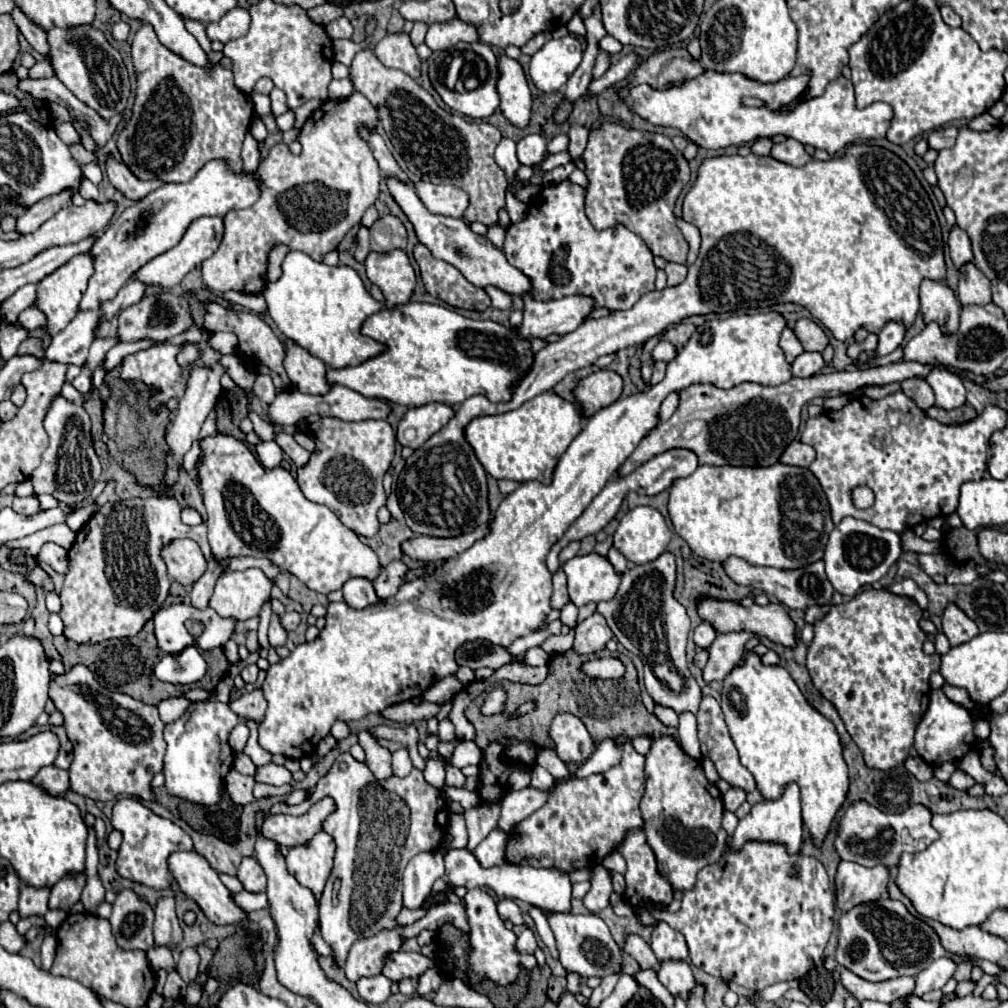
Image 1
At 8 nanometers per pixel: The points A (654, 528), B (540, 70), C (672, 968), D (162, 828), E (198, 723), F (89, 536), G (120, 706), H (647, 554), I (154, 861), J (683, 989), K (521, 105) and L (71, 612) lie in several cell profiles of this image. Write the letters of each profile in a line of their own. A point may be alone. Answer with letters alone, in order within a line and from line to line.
A H
B
C J
D I
E
F L
G
K

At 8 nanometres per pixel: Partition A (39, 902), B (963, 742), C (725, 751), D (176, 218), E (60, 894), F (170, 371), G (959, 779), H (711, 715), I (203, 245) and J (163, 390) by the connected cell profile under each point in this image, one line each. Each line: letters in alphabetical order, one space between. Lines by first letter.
A
B
C H
D
E
F J
G
I

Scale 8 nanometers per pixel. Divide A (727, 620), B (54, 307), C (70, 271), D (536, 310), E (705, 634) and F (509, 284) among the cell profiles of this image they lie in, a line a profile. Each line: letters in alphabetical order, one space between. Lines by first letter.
A
B C
D
E
F

